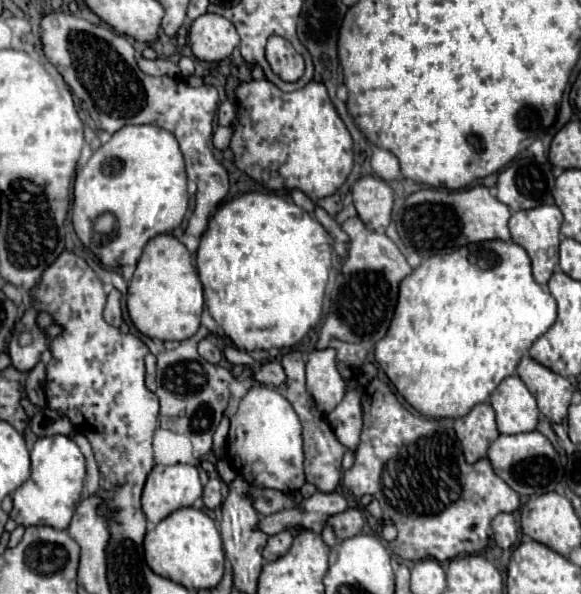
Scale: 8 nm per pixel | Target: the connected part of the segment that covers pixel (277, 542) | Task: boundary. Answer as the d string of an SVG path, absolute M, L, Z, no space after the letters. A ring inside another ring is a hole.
M283 530L283 532L275 534L275 536L271 536L267 540L265 550L263 550L265 562L271 562L271 560L277 560L279 556L285 556L289 552L291 544L293 544L293 534L289 530Z

